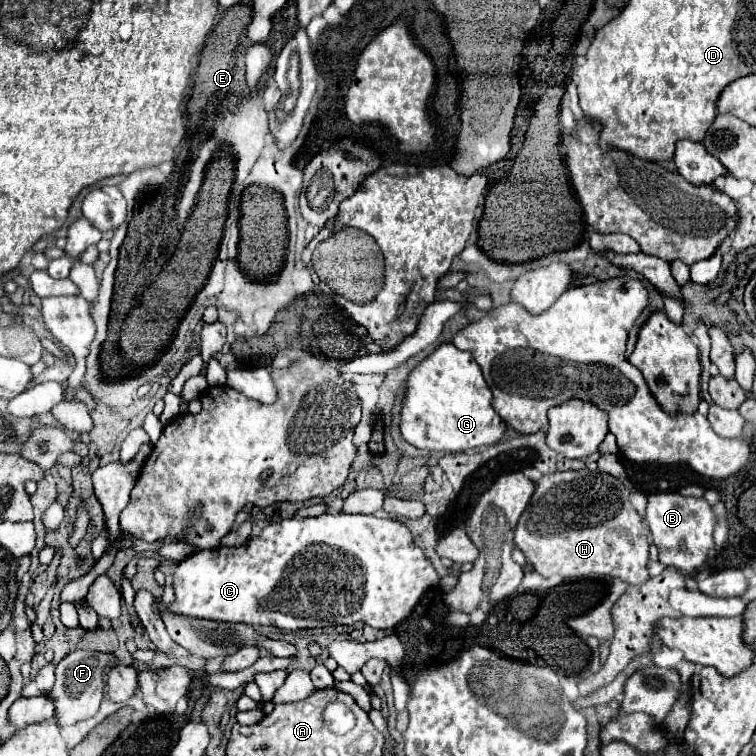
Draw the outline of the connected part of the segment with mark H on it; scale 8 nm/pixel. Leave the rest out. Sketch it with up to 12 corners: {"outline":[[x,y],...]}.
{"outline":[[543,475],[513,541],[543,577],[643,585],[649,529],[617,477]]}

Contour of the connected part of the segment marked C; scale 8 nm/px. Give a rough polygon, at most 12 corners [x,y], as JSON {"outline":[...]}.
{"outline":[[341,511],[185,557],[173,611],[393,629],[435,567]]}

